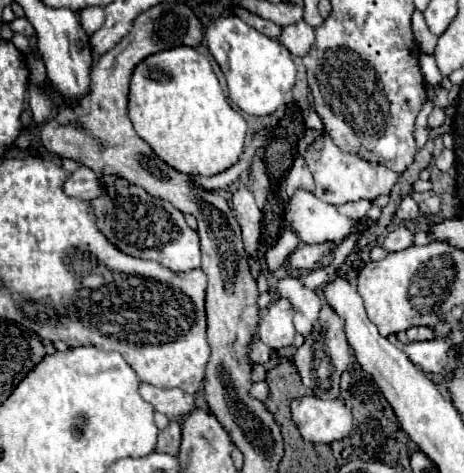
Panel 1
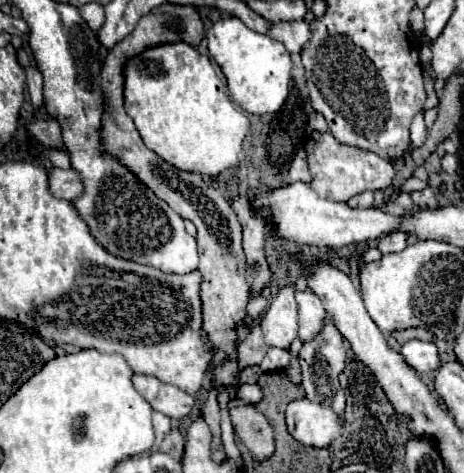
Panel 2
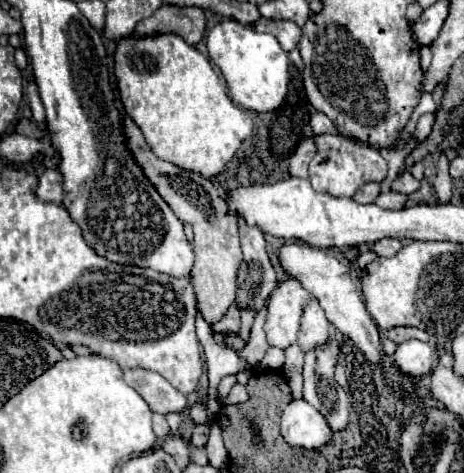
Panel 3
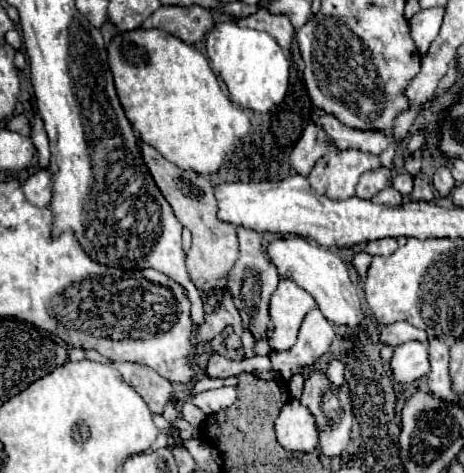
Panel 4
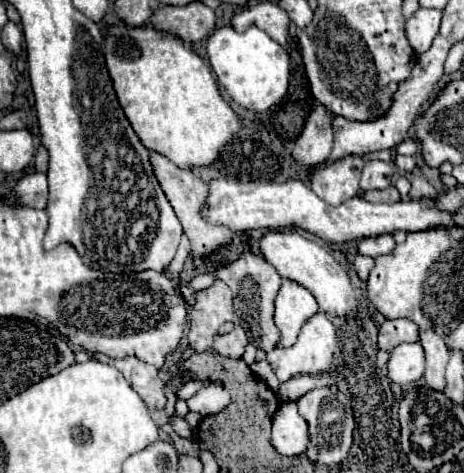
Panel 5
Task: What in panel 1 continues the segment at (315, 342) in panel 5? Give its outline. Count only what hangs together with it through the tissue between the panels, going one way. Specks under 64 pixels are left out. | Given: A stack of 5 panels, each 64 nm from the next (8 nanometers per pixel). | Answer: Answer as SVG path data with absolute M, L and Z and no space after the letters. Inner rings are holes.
M282 278L276 284L276 292L274 292L274 300L286 298L290 300L292 308L294 308L294 326L302 336L308 336L312 332L312 326L318 318L320 312L320 298L314 290L308 290L302 282L302 278Z

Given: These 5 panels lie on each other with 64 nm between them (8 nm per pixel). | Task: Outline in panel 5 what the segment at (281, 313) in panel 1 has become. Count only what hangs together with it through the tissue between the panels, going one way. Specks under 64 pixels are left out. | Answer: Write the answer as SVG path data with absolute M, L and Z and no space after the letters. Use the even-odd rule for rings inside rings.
M282 280L274 306L276 306L274 322L280 330L280 340L278 340L280 348L292 346L296 342L302 324L318 312L316 298L304 286L292 280Z

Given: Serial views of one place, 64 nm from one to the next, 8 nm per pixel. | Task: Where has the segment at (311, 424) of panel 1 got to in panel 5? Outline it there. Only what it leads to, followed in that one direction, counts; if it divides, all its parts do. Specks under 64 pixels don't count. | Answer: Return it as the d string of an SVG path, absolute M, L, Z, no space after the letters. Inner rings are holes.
M286 402L272 418L272 444L284 456L296 456L308 448L308 422L298 414L296 402Z

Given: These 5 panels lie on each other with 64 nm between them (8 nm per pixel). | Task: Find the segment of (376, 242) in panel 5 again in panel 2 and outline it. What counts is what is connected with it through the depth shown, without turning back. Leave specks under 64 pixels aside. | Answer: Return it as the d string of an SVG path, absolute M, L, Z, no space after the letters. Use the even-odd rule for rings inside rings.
M390 232L378 242L378 248L380 248L382 254L390 254L390 252L404 250L406 244L408 244L408 234L406 232Z

